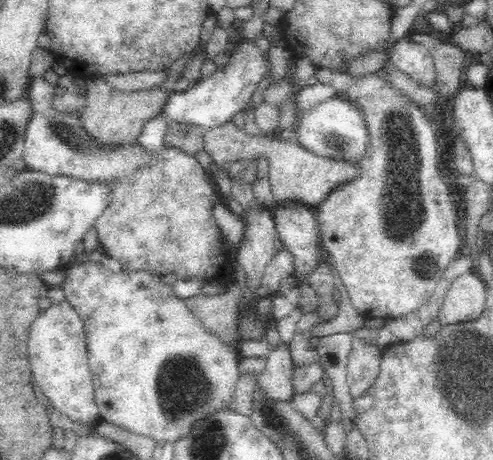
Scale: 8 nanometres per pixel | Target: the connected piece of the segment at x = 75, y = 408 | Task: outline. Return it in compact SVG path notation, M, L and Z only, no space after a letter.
M65 299L52 303L31 323L27 350L33 382L48 397L51 405L74 421L95 425L101 419L87 364L86 335L84 320L76 307Z

